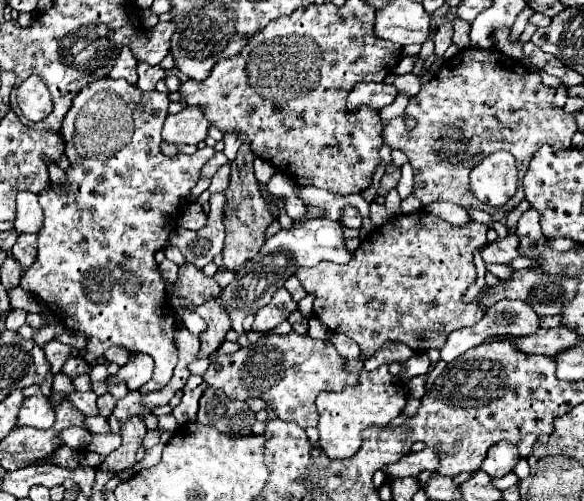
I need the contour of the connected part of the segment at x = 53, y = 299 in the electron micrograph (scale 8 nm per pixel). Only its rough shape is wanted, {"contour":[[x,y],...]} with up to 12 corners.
{"contour":[[111,77],[61,127],[21,277],[67,329],[177,365],[153,255],[215,153],[165,157],[167,93]]}

